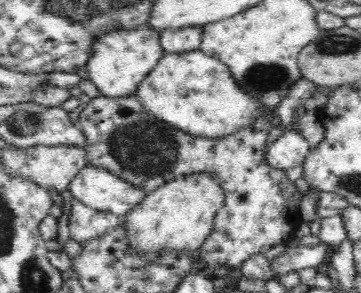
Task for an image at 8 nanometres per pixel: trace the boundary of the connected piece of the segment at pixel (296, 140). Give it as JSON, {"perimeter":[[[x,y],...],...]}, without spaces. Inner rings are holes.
{"perimeter":[[[287,129],[269,146],[266,161],[284,171],[302,163],[308,152],[309,142],[297,130]]]}

